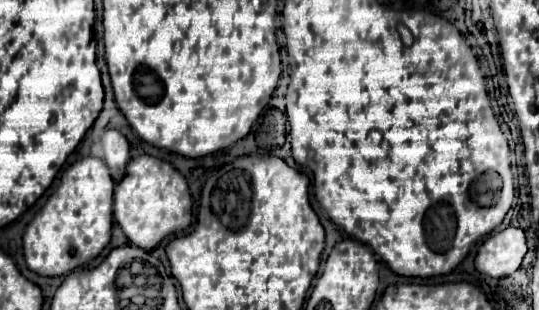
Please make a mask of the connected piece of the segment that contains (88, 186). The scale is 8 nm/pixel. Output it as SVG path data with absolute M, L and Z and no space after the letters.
M87 156L61 174L61 184L35 214L23 236L27 268L39 276L63 276L101 254L111 240L115 182L101 158Z

